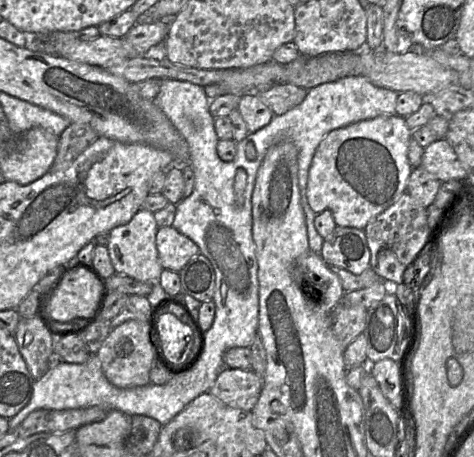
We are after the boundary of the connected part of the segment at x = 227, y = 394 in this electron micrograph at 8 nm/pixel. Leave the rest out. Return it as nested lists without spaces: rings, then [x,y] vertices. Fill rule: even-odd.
[[[224,367],[208,391],[226,405],[251,411],[263,388],[263,380],[251,369]]]

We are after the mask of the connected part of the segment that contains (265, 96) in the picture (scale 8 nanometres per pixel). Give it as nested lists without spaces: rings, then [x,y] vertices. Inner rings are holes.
[[[274,83],[259,89],[258,96],[272,110],[274,115],[283,115],[295,108],[306,98],[308,90],[293,84]]]

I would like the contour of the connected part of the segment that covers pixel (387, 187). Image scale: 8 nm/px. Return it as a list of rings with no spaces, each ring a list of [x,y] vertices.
[[[382,115],[331,131],[320,142],[308,172],[306,197],[315,214],[329,210],[337,227],[364,230],[370,221],[397,202],[406,192],[413,170],[408,160],[412,132],[407,127],[405,118],[398,115]]]

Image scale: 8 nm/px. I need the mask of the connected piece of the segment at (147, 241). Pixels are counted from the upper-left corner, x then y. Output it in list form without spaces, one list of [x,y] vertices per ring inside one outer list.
[[[140,209],[127,224],[117,226],[109,232],[107,248],[116,274],[129,276],[141,282],[158,283],[164,269],[156,247],[157,230],[154,213]]]

